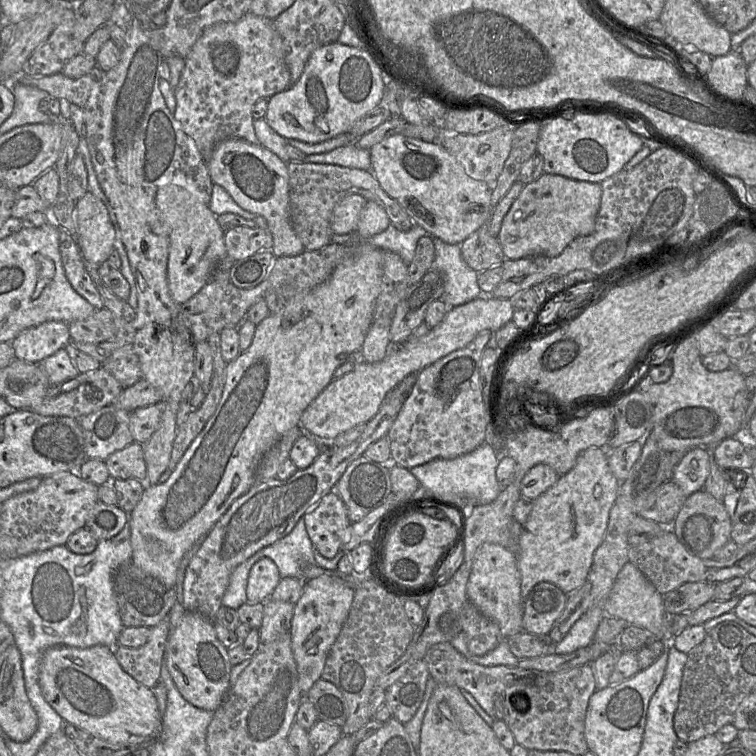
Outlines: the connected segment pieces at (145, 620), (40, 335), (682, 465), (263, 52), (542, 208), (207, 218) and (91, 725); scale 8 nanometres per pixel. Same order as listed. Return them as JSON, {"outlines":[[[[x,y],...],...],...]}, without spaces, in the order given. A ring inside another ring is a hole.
{"outlines":[[[[132,561],[124,562],[116,569],[113,576],[113,592],[124,627],[154,627],[168,615],[176,601],[174,588],[165,587]]],[[[48,321],[23,330],[10,343],[16,358],[37,364],[65,348],[70,342],[72,341],[67,323]]],[[[690,448],[674,466],[671,481],[685,495],[703,490],[711,465],[711,449]]],[[[248,12],[237,21],[208,26],[197,39],[185,57],[184,69],[174,88],[176,109],[173,116],[183,131],[194,140],[207,165],[217,146],[227,139],[237,138],[260,145],[254,130],[253,106],[258,100],[269,99],[291,85],[282,38],[275,30],[273,20]]],[[[543,174],[536,181],[526,184],[521,191],[518,198],[512,204],[510,210],[503,219],[500,232],[498,234],[498,241],[501,245],[502,251],[506,259],[509,260],[518,260],[531,256],[546,256],[546,257],[557,257],[563,250],[577,237],[586,236],[593,233],[595,228],[596,217],[600,209],[600,203],[602,198],[602,188],[600,183],[588,182],[588,181],[579,181],[569,179],[560,175],[551,175]]],[[[167,185],[159,189],[157,197],[159,214],[169,226],[170,233],[168,287],[172,299],[183,304],[211,281],[213,272],[227,256],[225,232],[209,206],[201,203],[185,189],[177,185]]],[[[50,647],[43,655],[39,680],[45,699],[63,720],[96,737],[113,744],[147,746],[160,733],[162,715],[153,689],[123,670],[112,647]]]]}

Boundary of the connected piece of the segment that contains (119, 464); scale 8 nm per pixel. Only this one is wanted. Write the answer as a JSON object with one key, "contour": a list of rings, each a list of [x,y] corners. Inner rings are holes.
{"contour":[[[131,443],[112,453],[105,463],[112,479],[137,479],[146,485],[147,468],[142,444]]]}

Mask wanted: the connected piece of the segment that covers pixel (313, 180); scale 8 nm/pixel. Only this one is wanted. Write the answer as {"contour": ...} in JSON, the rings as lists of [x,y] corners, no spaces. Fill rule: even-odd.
{"contour":[[[290,162],[289,176],[289,216],[292,227],[301,239],[305,250],[315,251],[332,242],[331,228],[335,206],[345,197],[358,194],[367,201],[382,207],[396,229],[409,231],[414,223],[406,211],[392,199],[380,186],[371,170],[342,167],[334,164]]]}

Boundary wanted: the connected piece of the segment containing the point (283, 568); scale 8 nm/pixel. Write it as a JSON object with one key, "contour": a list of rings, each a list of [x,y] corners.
{"contour":[[[303,517],[287,536],[256,552],[255,563],[261,558],[270,558],[277,565],[281,578],[304,580],[304,567],[317,564],[314,551]]]}

